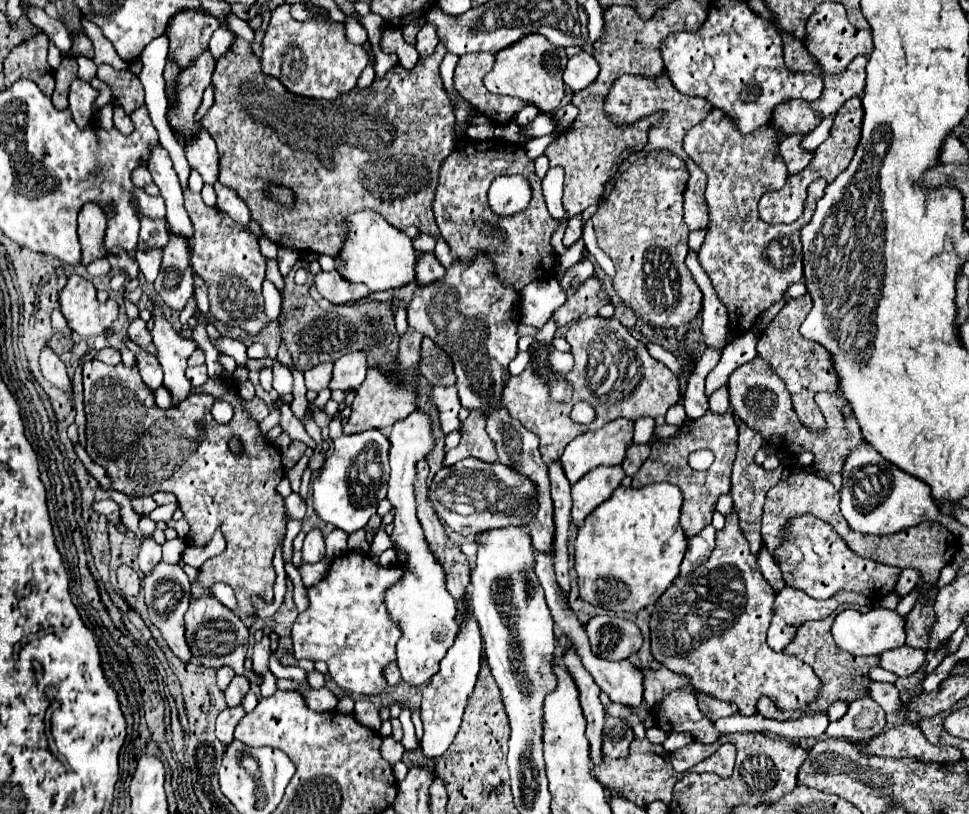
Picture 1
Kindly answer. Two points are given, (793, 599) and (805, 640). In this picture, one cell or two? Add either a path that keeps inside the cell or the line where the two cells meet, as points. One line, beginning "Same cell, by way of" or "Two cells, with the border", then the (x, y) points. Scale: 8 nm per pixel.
Two cells, with the border (783, 653), (787, 649), (788, 644), (791, 644), (792, 640), (796, 637), (798, 628), (802, 624), (809, 621), (823, 620), (832, 615), (837, 608)

